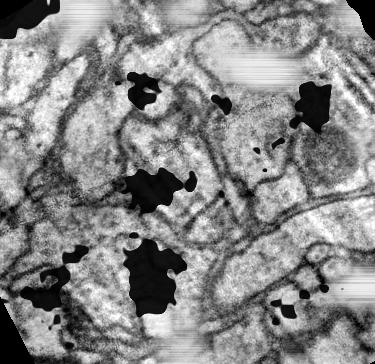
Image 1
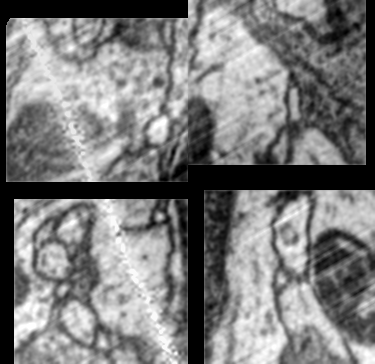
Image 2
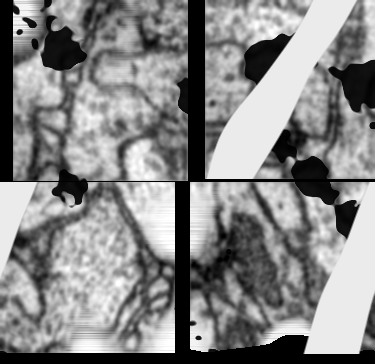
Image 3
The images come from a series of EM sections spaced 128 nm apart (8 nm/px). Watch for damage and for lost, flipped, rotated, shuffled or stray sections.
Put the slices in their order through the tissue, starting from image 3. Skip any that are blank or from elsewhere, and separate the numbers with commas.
3, 1, 2

